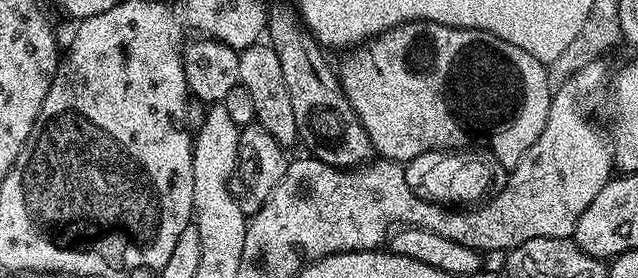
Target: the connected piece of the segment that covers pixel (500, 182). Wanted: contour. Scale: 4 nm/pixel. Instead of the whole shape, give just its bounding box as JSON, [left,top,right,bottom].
[404,150,509,206]

